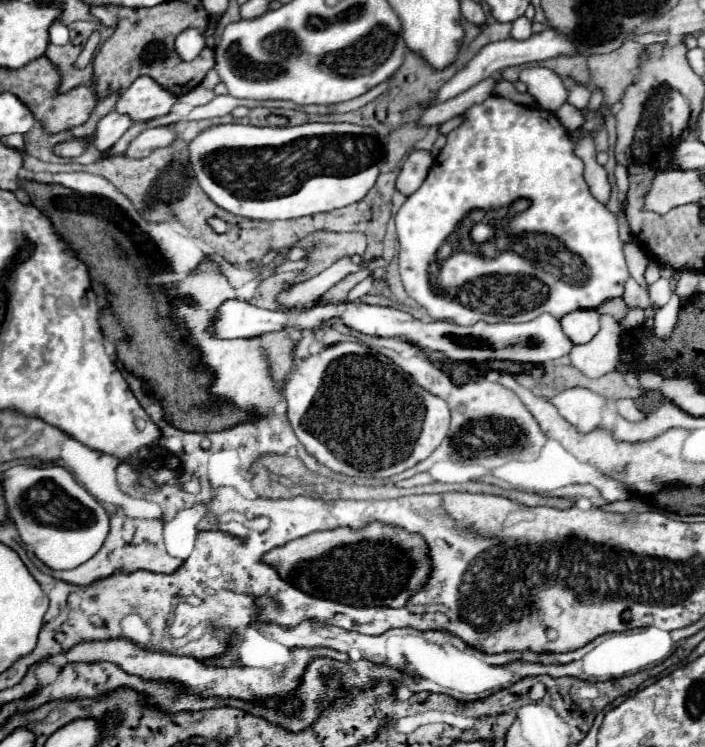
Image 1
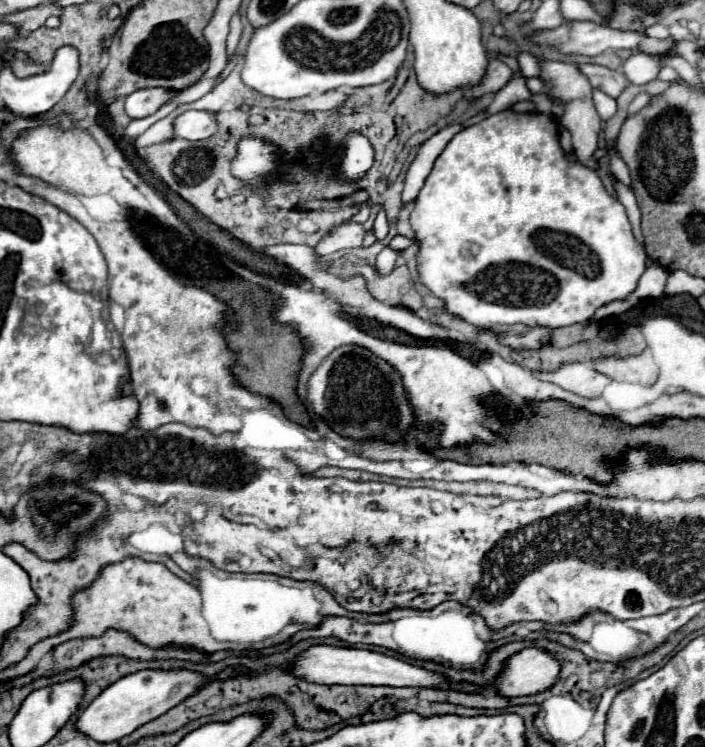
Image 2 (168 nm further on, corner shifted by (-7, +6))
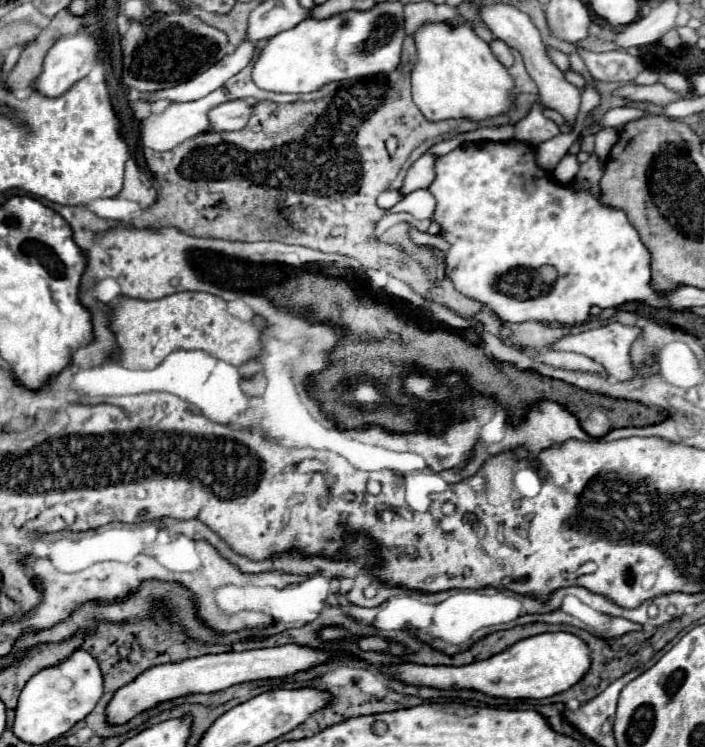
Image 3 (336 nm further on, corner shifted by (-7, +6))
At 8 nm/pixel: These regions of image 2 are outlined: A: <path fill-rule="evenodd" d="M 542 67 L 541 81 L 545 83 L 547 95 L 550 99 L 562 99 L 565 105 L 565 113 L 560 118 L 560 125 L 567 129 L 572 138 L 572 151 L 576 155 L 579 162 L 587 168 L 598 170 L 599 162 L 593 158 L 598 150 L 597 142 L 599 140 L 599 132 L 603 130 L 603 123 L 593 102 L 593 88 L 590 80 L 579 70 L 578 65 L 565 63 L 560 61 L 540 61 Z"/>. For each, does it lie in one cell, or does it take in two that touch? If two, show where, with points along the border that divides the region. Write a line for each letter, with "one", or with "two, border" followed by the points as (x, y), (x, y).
A: one

